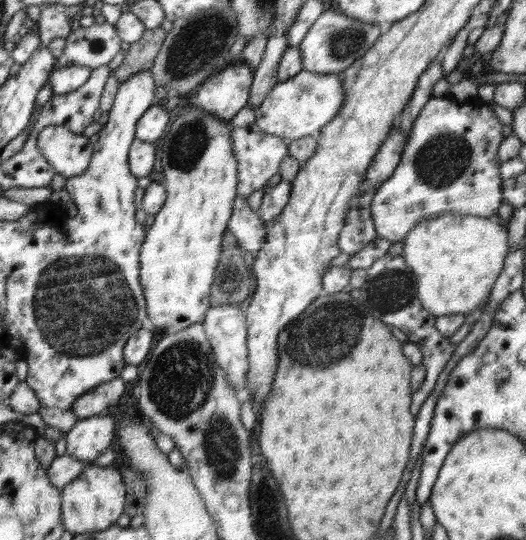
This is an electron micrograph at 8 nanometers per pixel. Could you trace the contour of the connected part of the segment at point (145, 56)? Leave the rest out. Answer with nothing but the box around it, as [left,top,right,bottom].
[112,27,166,84]

